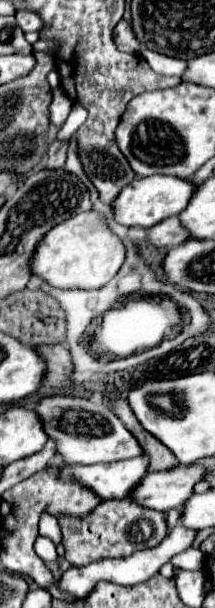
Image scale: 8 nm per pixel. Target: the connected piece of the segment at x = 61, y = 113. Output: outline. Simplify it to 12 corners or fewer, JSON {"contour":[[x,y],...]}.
{"contour":[[58,86],[52,90],[50,120],[56,128],[70,114],[70,98]]}

